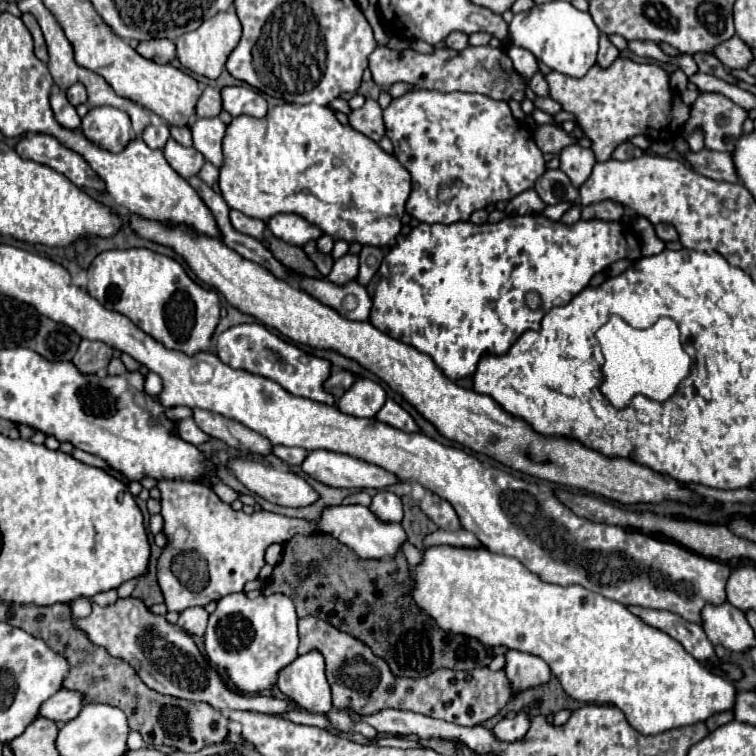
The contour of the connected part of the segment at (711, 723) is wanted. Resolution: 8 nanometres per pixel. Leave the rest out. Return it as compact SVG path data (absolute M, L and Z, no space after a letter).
M723 711L723 713L717 713L717 715L709 717L705 723L707 723L707 727L709 727L711 731L715 731L717 727L721 727L721 725L725 725L725 723L729 723L729 721L733 721L733 711Z

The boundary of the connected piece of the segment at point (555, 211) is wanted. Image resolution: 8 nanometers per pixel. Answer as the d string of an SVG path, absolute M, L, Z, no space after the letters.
M559 203L559 205L551 205L551 207L545 207L543 209L543 213L541 215L545 215L545 217L549 217L549 219L553 219L553 221L559 221L561 219L561 215L569 209L571 205L569 203Z

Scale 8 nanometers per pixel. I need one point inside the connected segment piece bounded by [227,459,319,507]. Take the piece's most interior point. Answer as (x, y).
(286, 488)

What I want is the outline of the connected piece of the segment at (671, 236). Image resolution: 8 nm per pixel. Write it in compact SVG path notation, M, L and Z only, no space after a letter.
M659 223L659 225L655 225L655 231L657 231L657 237L659 237L661 241L677 241L677 239L679 239L673 225Z

